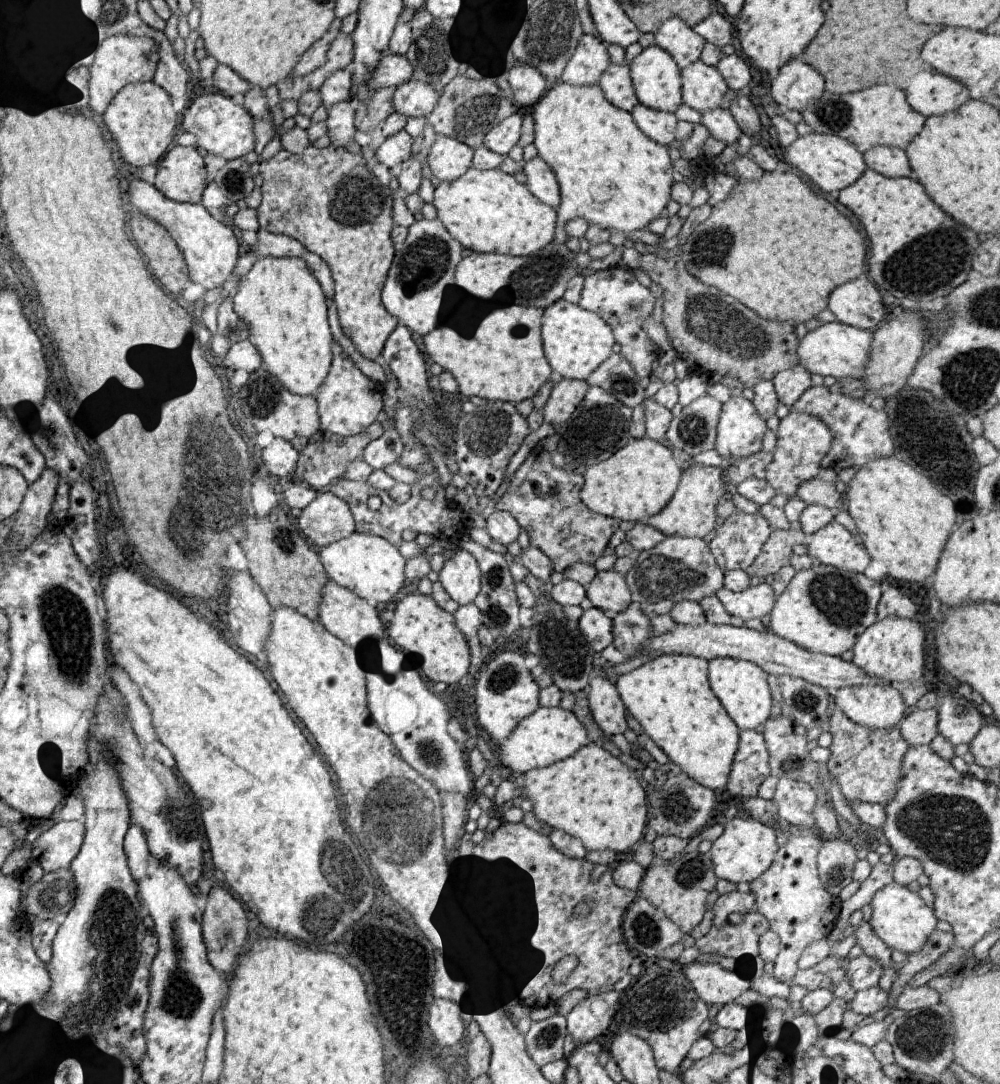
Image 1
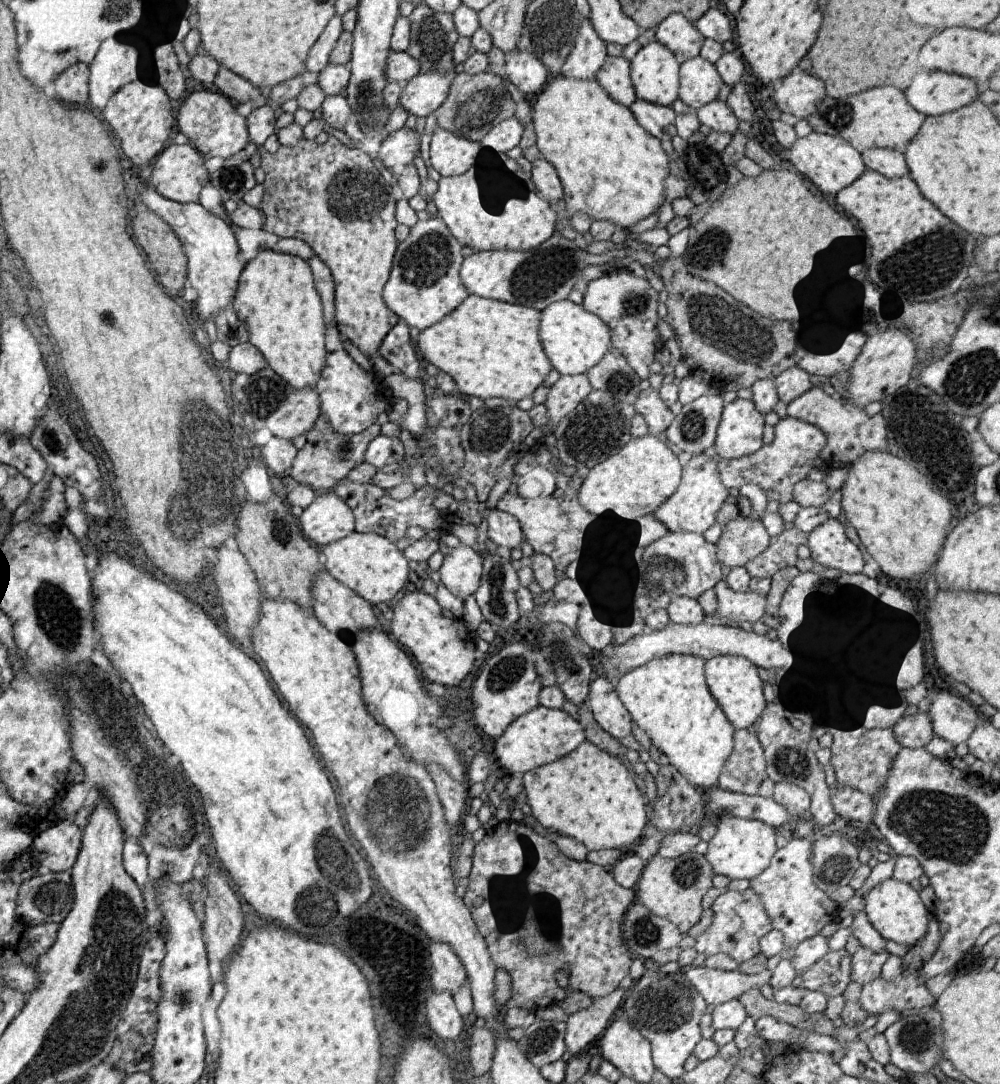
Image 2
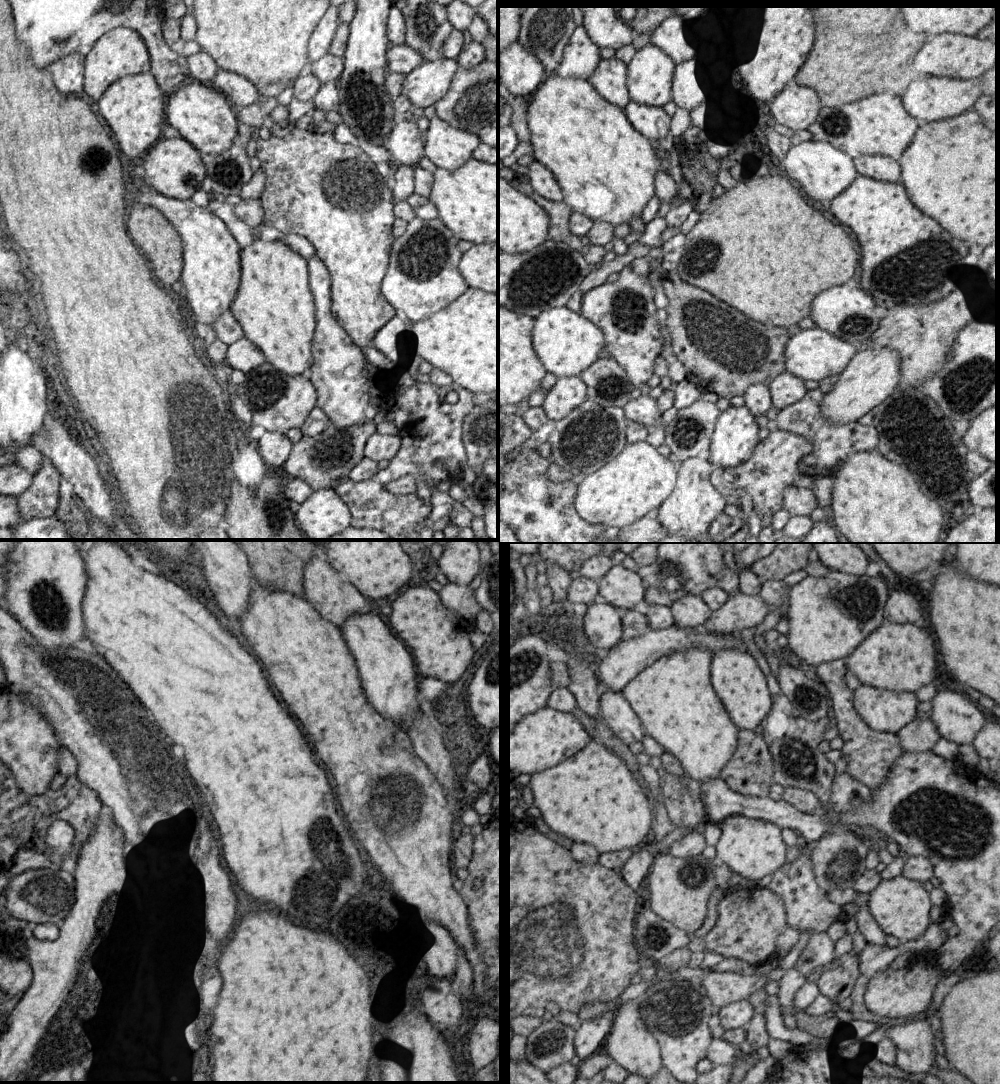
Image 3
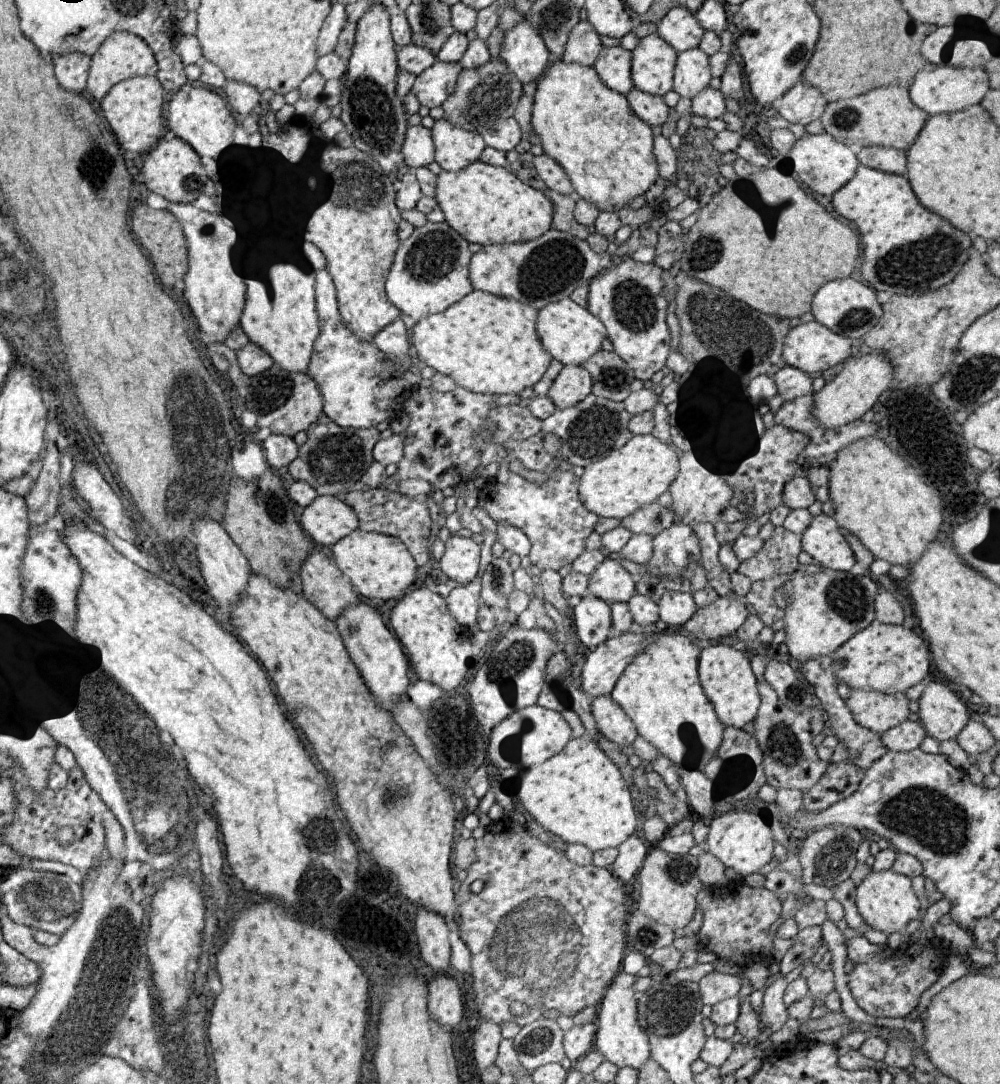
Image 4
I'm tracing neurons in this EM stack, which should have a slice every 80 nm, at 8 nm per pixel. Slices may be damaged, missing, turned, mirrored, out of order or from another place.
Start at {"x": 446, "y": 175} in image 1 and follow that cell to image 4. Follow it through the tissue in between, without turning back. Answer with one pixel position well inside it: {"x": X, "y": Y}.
{"x": 455, "y": 149}

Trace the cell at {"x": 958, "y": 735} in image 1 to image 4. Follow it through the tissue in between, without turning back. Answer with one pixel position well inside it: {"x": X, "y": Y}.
{"x": 943, "y": 715}

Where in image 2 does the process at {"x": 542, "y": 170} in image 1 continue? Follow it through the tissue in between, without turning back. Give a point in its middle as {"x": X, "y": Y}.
{"x": 544, "y": 176}

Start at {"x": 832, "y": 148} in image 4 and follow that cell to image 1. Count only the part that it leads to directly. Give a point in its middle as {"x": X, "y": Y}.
{"x": 832, "y": 163}

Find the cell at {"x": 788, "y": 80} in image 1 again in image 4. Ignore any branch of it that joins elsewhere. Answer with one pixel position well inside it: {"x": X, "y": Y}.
{"x": 803, "y": 104}

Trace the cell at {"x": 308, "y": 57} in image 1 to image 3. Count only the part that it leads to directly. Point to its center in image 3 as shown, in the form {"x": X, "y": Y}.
{"x": 323, "y": 38}

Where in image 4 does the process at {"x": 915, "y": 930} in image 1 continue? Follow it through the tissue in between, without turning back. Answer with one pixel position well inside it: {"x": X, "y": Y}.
{"x": 885, "y": 900}

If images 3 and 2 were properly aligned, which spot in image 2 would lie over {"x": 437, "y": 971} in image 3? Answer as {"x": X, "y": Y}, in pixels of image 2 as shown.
{"x": 438, "y": 975}

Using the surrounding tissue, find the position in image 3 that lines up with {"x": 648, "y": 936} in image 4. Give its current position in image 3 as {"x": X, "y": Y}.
{"x": 657, "y": 938}

